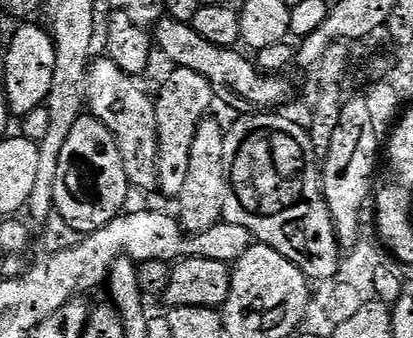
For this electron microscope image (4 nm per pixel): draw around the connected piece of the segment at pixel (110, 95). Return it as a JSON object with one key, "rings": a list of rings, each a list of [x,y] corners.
{"rings":[[[101,57],[89,66],[86,84],[86,107],[90,114],[104,122],[121,149],[126,177],[136,191],[153,191],[158,187],[160,142],[156,124],[156,105],[151,94],[139,87],[137,80],[126,74],[114,60]]]}

